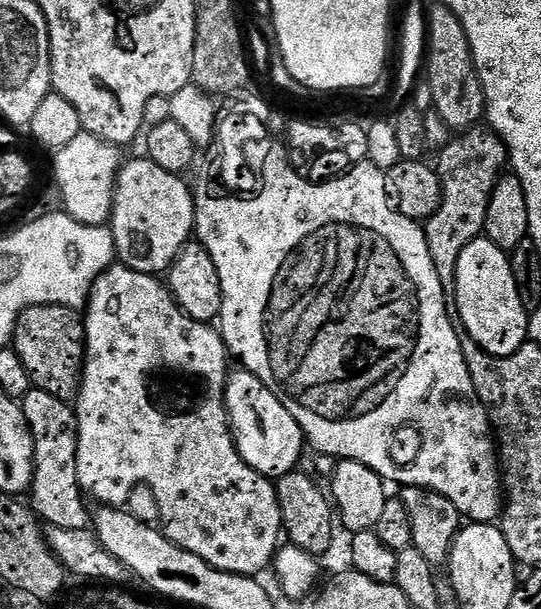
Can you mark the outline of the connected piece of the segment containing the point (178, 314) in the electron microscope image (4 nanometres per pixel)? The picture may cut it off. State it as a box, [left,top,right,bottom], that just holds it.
[76,265,284,577]

